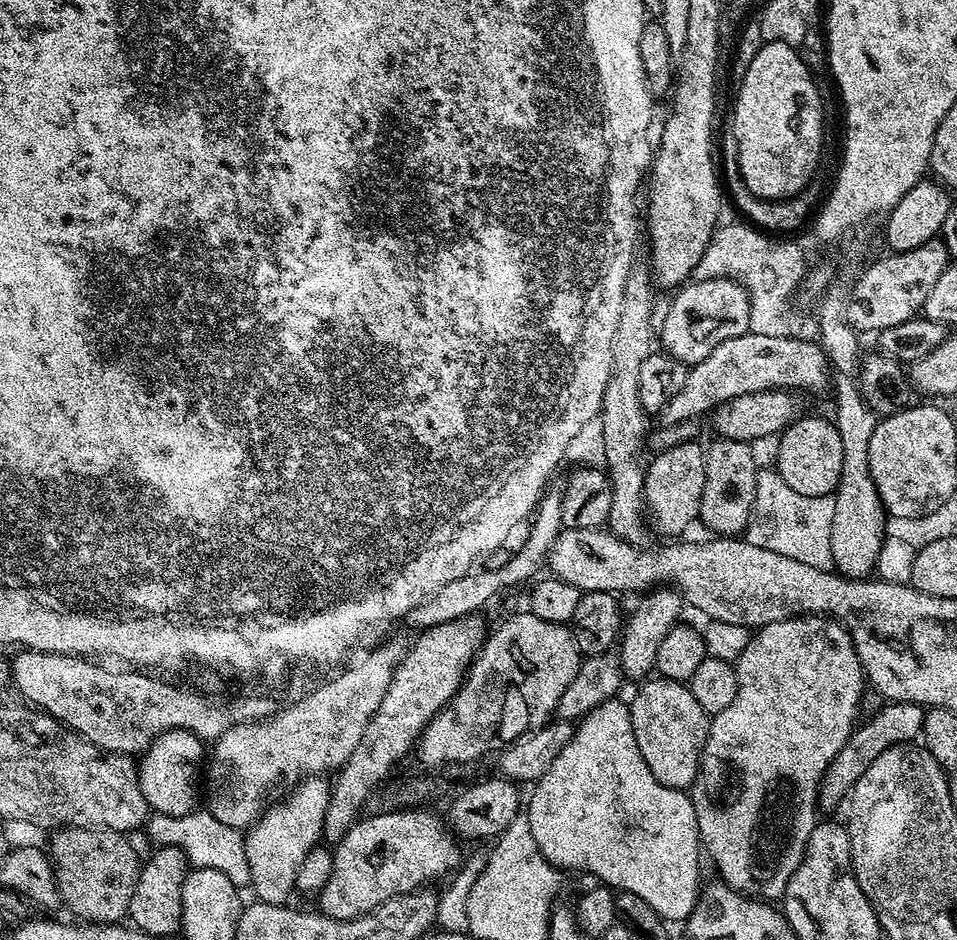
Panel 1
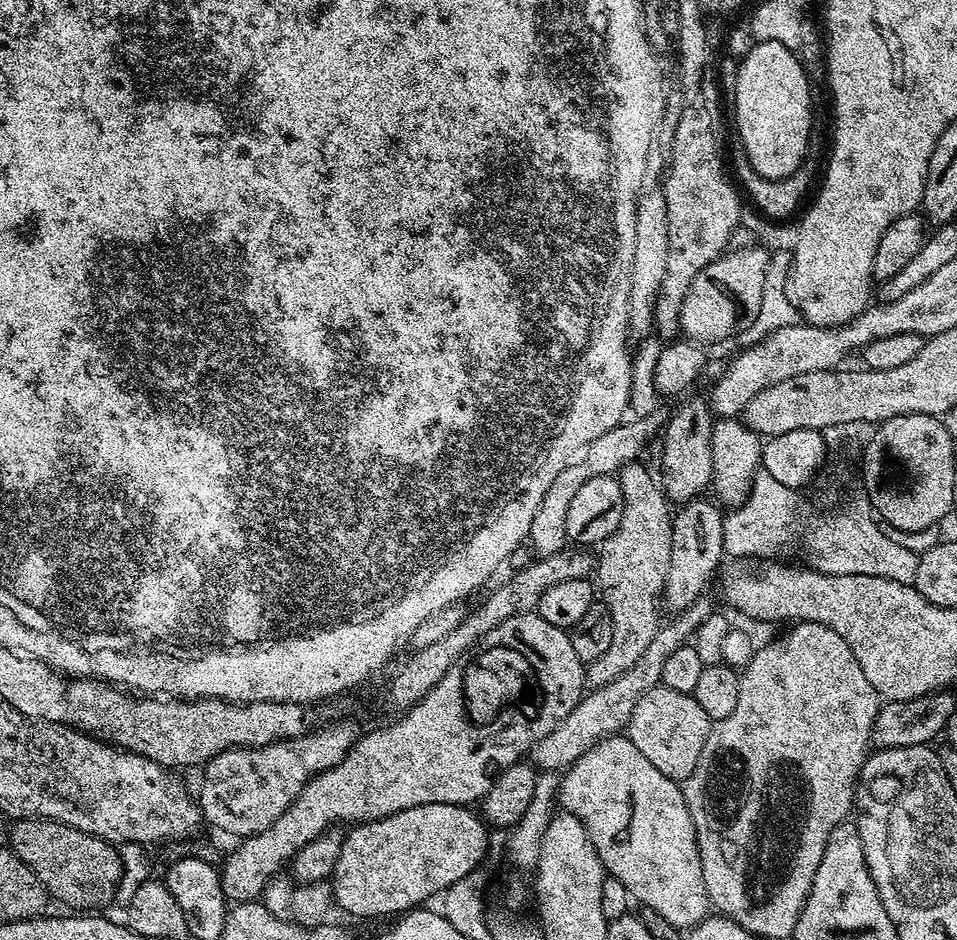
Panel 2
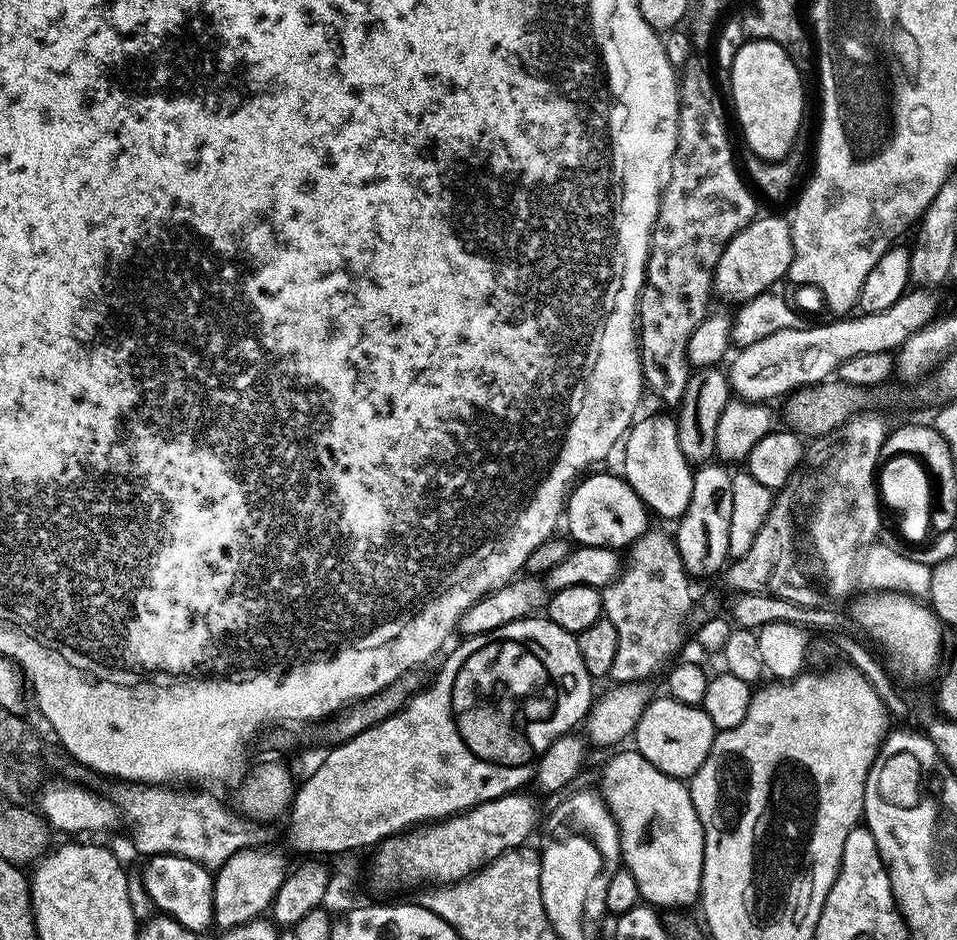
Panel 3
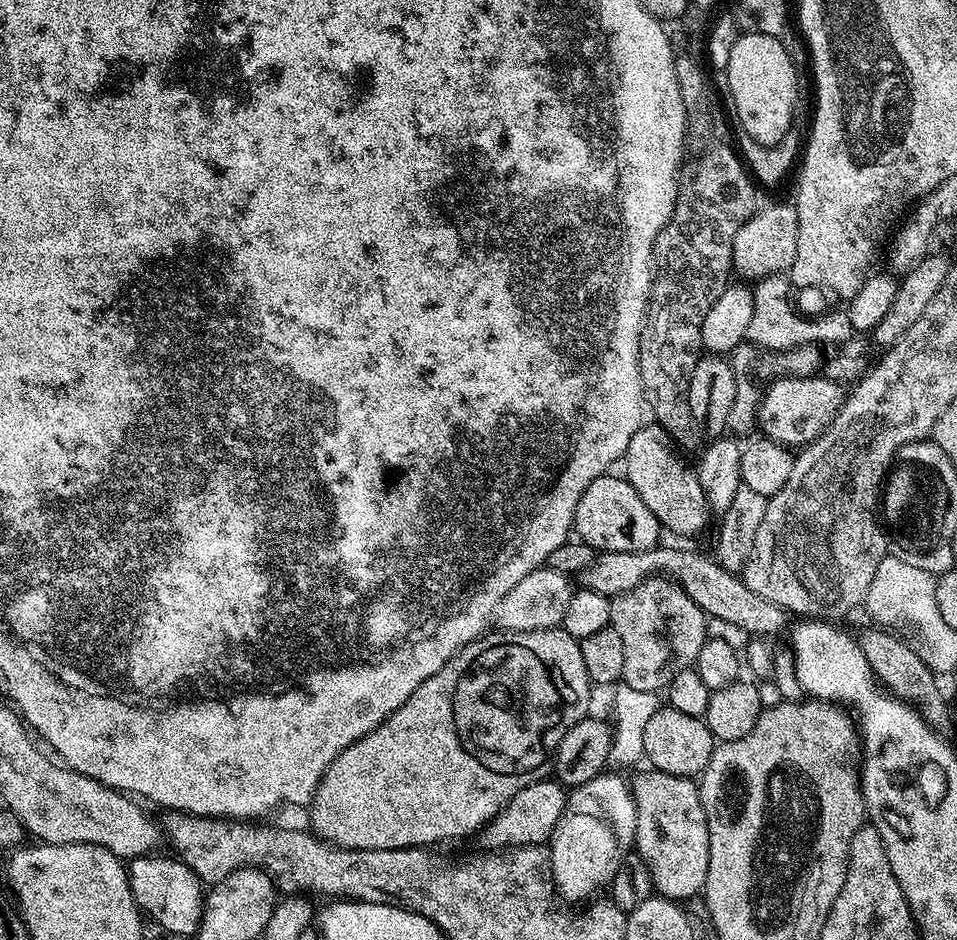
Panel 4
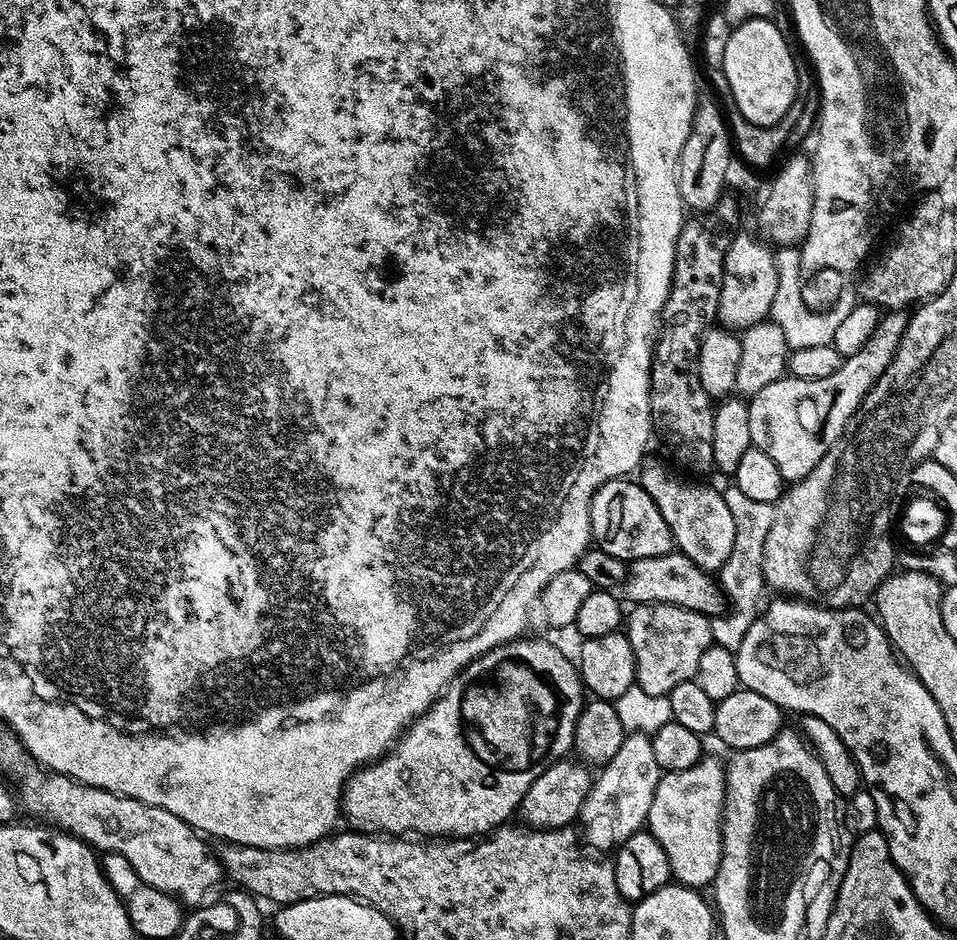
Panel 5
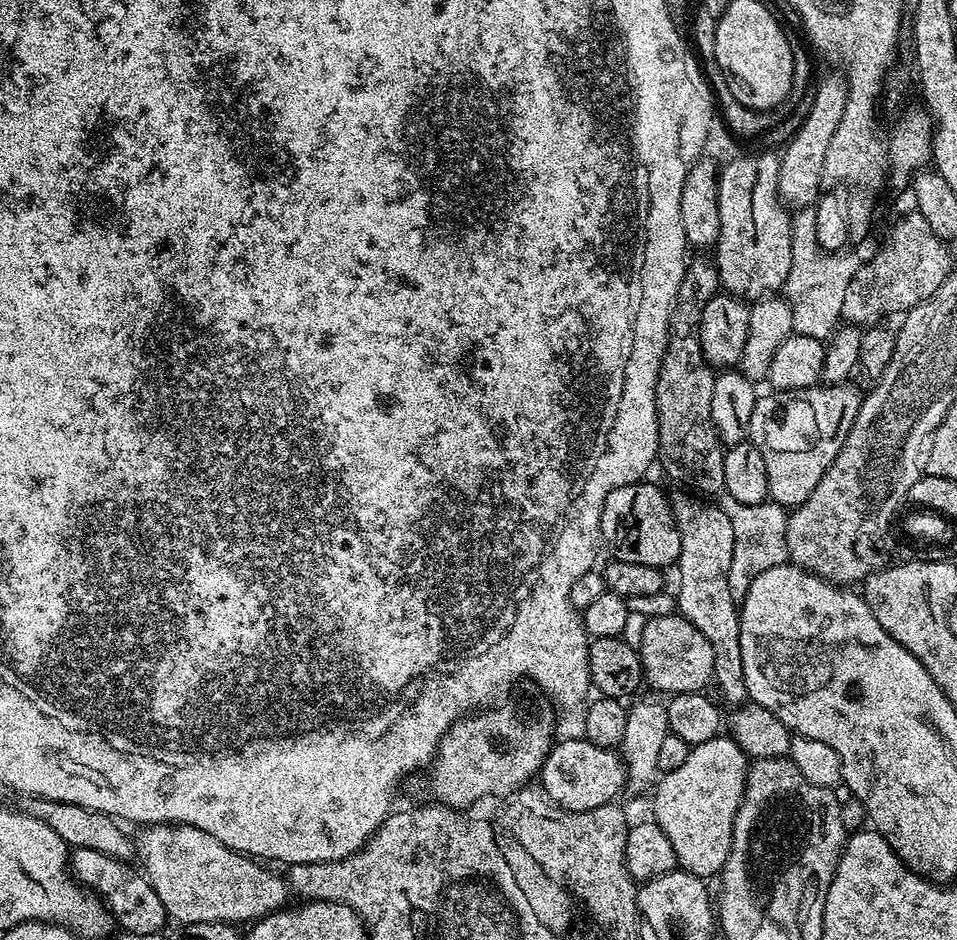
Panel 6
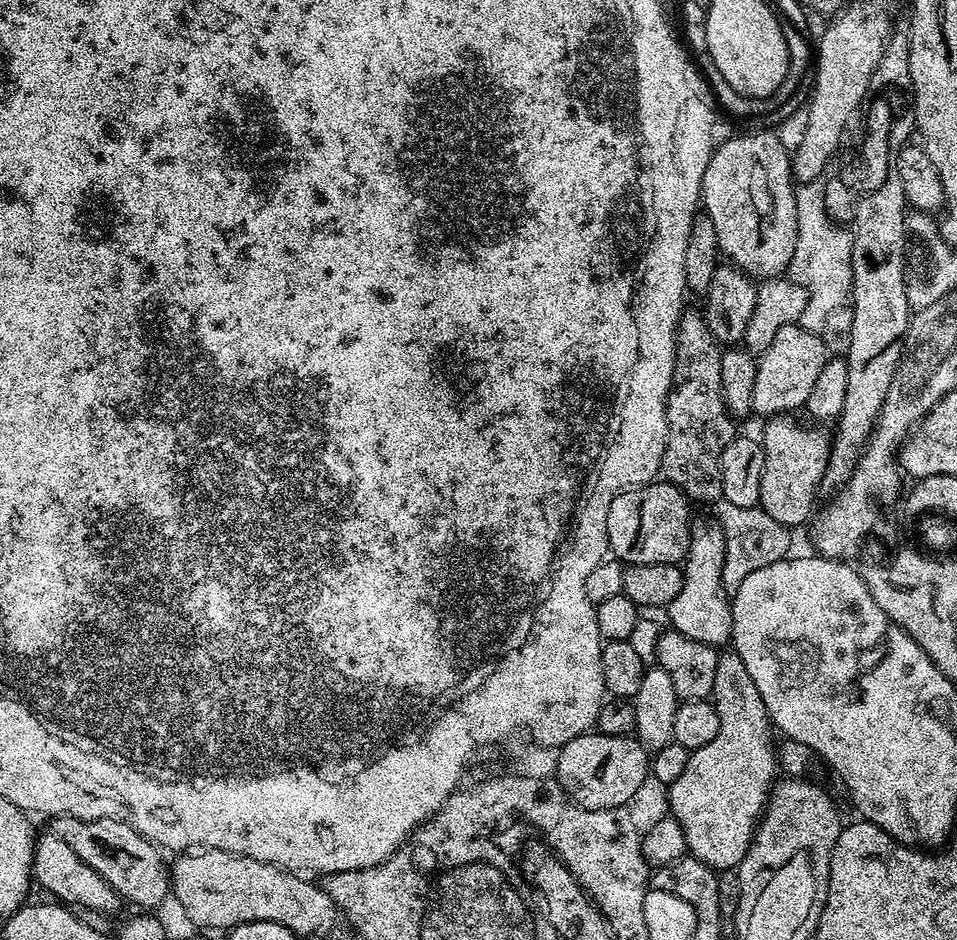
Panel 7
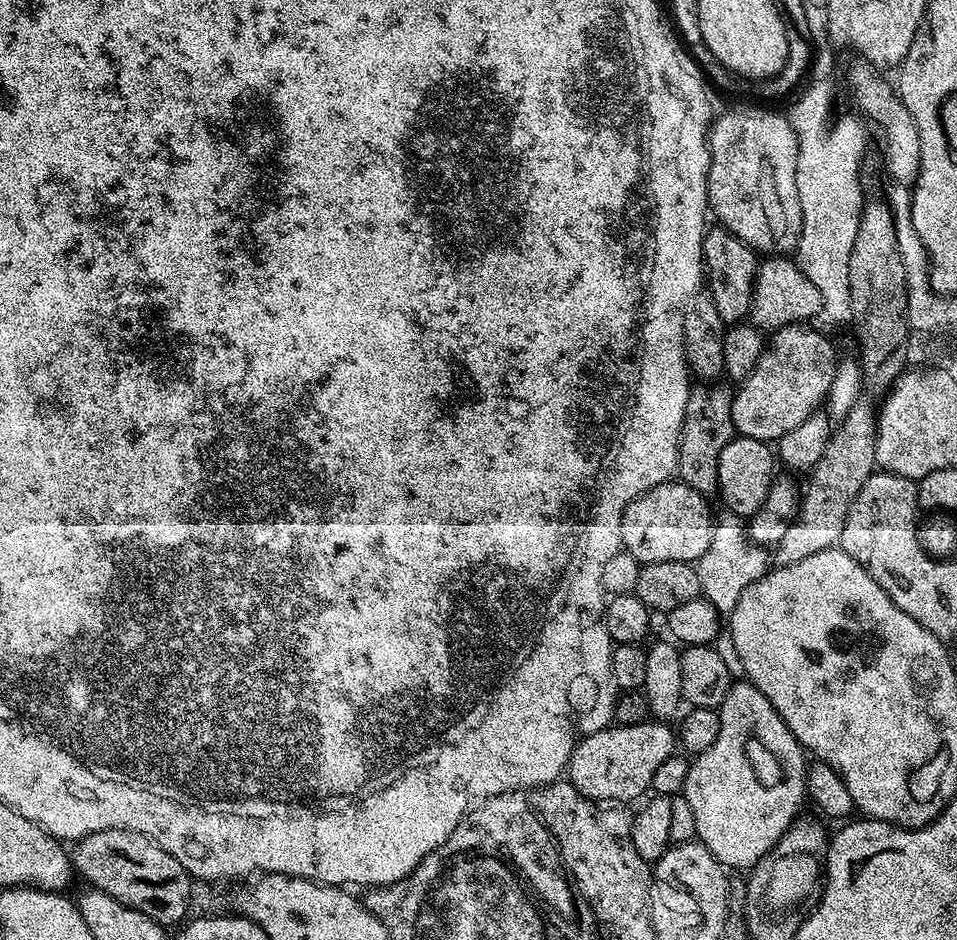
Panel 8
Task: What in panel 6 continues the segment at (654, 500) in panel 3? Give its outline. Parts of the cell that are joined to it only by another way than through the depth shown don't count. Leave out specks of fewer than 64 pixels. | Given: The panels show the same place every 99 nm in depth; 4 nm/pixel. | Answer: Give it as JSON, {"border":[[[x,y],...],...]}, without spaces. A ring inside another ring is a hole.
{"border":[[[695,495],[672,496],[672,519],[680,531],[680,593],[676,596],[679,615],[694,625],[712,643],[714,650],[714,684],[728,692],[728,680],[744,680],[740,613],[737,601],[728,589],[730,558],[734,558],[734,526],[715,503],[703,504]]]}

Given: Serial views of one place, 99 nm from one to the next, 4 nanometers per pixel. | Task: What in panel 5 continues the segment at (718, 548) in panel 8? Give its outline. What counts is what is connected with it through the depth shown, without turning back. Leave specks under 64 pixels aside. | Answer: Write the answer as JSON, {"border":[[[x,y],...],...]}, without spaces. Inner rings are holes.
{"border":[[[735,486],[725,487],[723,493],[726,506],[734,518],[734,546],[730,550],[730,556],[720,567],[718,583],[724,589],[730,613],[734,616],[748,613],[749,621],[753,624],[762,608],[760,595],[766,592],[764,547],[766,534],[770,534],[770,522],[774,522],[774,507],[766,502],[754,502],[754,498],[742,494],[742,490],[738,490]]]}

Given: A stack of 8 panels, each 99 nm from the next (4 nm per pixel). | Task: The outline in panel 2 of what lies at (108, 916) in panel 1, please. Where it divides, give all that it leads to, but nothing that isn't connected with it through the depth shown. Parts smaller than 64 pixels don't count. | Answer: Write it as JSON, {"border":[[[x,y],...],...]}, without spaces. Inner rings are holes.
{"border":[[[25,818],[11,825],[10,850],[38,874],[53,901],[61,900],[72,910],[96,910],[99,904],[112,904],[116,898],[123,862],[117,845],[91,836],[56,820]]]}

